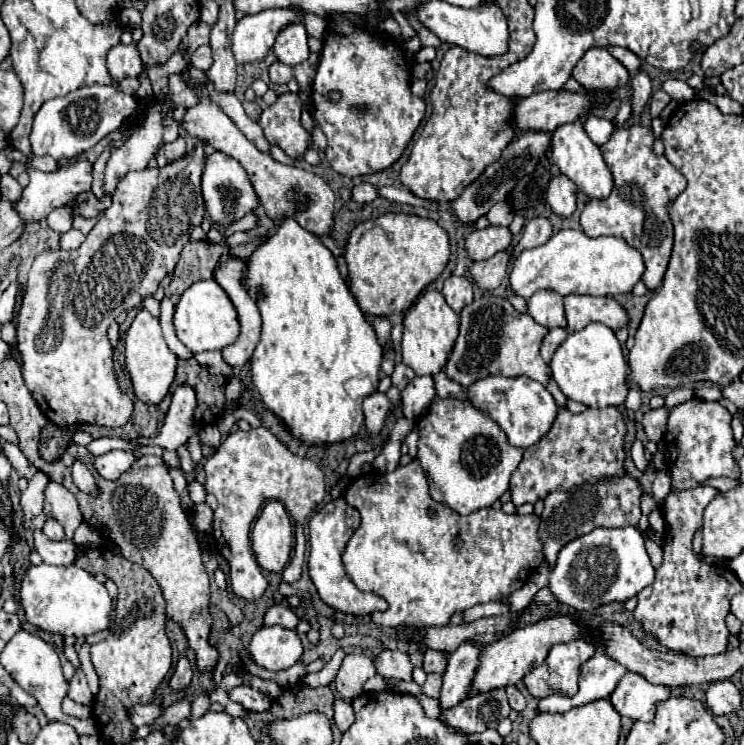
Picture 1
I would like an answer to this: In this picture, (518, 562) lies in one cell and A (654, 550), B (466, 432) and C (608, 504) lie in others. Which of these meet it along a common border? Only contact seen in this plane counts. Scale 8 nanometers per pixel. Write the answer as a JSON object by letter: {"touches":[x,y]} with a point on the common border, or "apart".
{"A":"apart","B":{"touches":[450,507]},"C":{"touches":[539,538]}}

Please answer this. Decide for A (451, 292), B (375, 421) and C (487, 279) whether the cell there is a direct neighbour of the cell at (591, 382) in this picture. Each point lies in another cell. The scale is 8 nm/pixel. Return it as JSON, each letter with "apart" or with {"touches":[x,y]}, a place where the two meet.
{"A":"apart","B":"apart","C":"apart"}

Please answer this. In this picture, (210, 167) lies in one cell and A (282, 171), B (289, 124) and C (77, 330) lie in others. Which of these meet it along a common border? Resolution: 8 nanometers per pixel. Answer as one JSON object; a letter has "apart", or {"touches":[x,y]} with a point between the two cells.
{"A":{"touches":[243,169]},"B":"apart","C":{"touches":[200,185]}}

